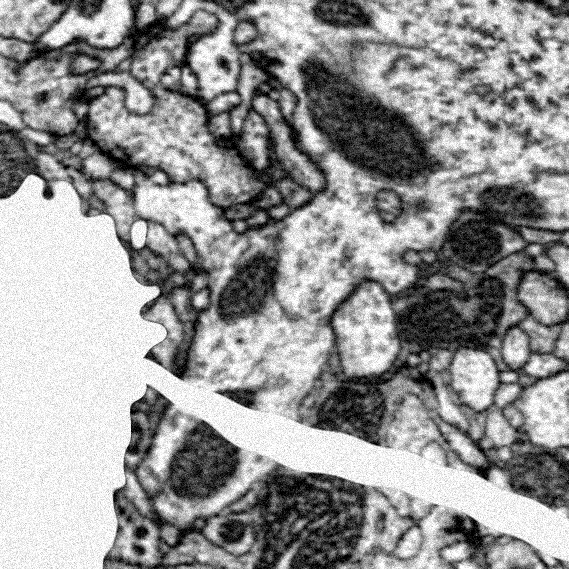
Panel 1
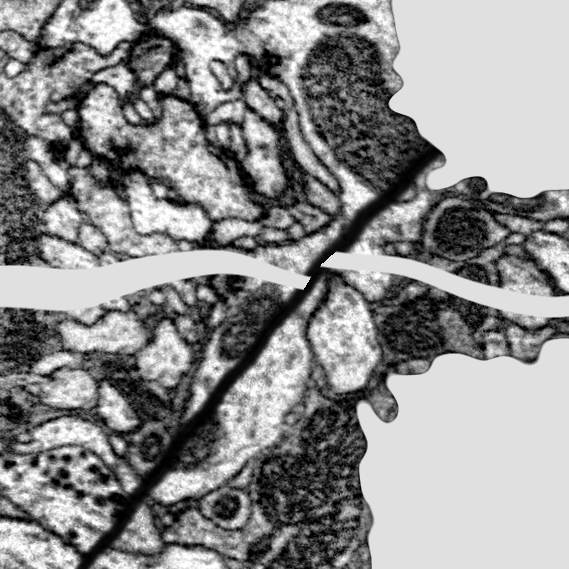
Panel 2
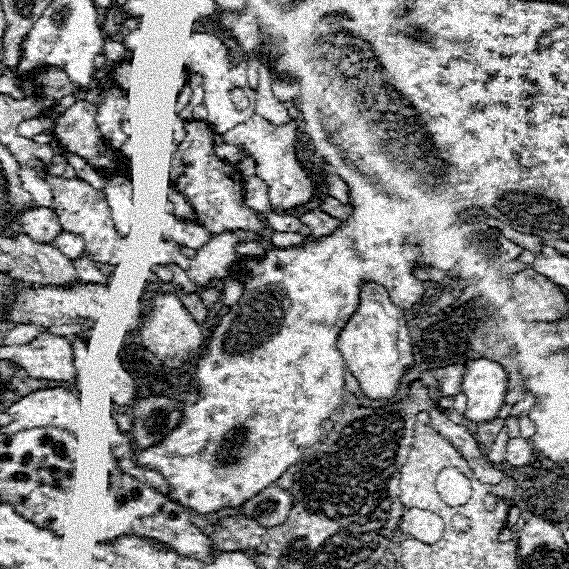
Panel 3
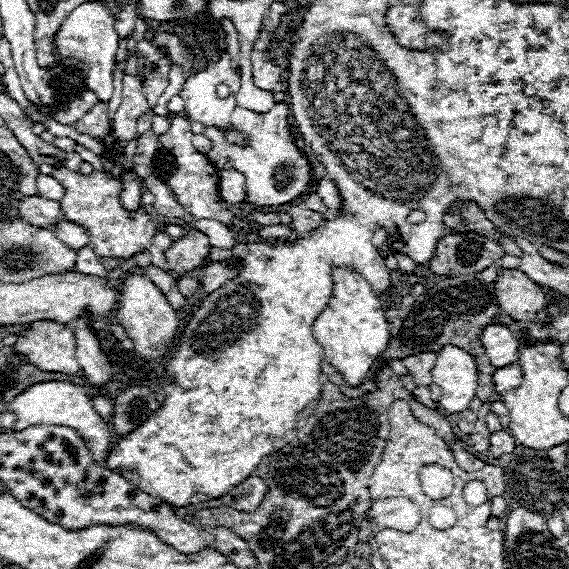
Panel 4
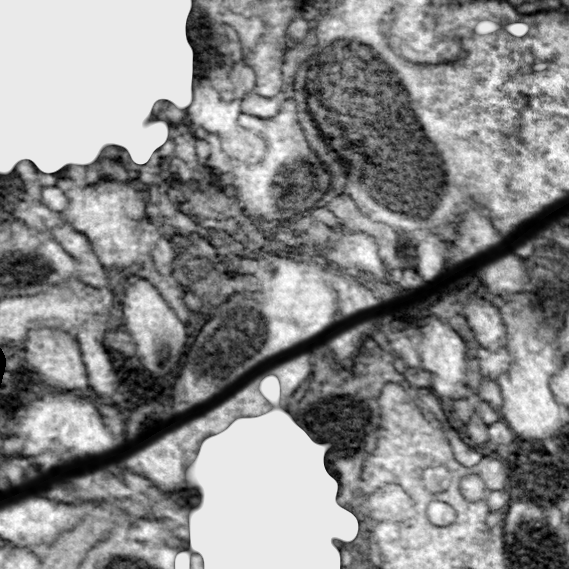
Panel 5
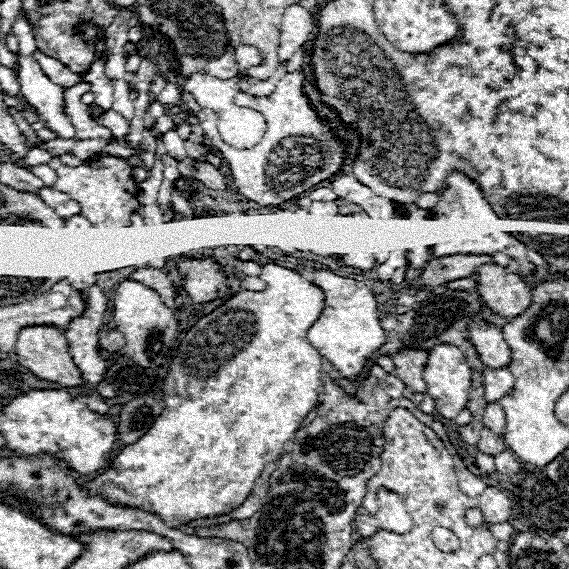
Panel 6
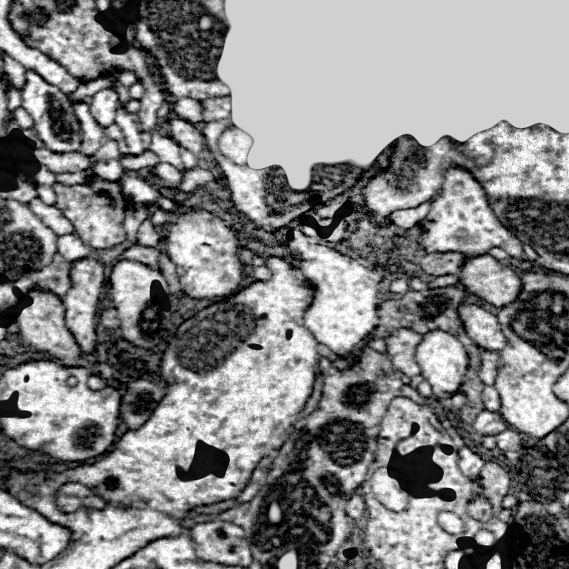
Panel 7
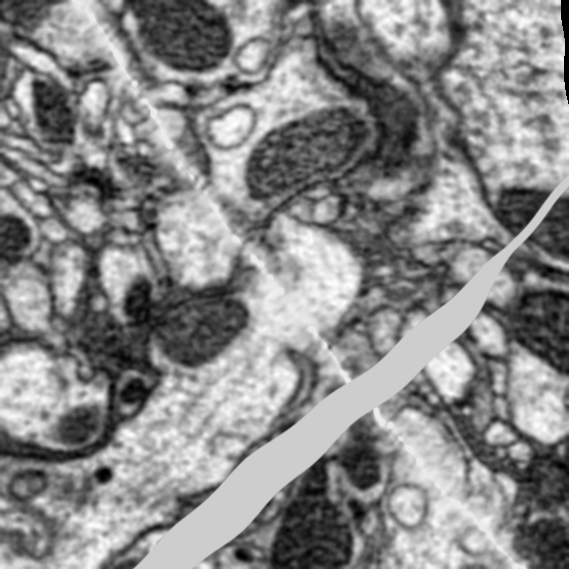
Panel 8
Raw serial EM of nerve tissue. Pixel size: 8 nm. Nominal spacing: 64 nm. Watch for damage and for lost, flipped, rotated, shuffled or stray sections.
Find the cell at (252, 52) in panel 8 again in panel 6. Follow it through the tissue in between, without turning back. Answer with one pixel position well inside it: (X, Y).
(245, 55)

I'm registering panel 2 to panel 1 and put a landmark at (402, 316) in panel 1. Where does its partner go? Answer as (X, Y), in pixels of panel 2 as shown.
(384, 329)

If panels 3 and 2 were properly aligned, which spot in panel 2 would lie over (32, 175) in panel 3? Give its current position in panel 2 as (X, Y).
(49, 158)

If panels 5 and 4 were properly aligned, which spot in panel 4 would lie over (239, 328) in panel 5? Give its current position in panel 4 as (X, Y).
(231, 312)

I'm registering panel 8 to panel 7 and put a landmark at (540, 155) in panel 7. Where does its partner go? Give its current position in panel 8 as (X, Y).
(534, 148)

